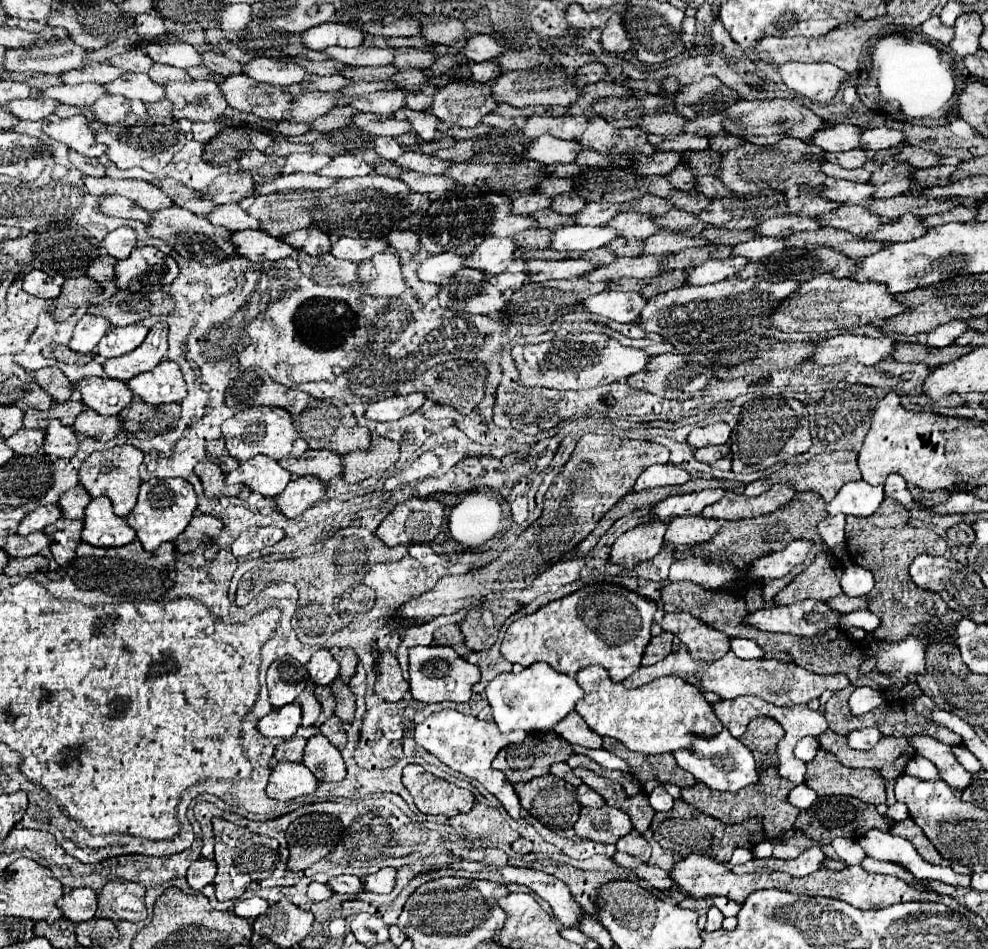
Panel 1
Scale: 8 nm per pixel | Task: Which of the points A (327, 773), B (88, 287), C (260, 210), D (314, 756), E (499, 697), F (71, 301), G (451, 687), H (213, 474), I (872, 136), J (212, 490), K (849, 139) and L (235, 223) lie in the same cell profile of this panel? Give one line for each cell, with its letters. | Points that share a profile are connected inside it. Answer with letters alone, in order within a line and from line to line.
A D
B F
C
E
G
H J
I
K
L

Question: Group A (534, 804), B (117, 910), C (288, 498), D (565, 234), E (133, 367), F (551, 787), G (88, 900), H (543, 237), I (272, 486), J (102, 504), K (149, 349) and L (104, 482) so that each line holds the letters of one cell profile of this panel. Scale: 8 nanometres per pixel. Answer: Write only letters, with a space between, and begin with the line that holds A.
A F
B
C
D
E K
G
H
I
J
L

